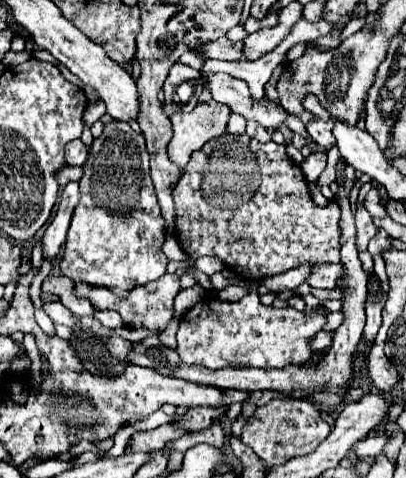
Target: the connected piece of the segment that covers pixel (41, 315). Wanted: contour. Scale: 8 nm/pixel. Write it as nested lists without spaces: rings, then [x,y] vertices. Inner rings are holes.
[[[42,308],[35,309],[35,318],[41,329],[48,335],[55,335],[55,326]]]

